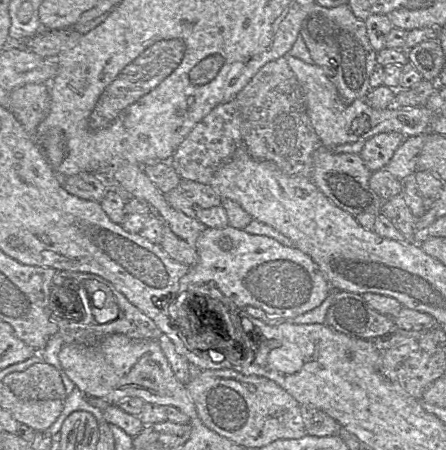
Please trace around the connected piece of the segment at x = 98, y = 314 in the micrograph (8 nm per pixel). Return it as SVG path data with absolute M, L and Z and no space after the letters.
M88 279L83 284L88 292L89 302L96 322L105 324L117 319L119 307L111 289L93 279Z

